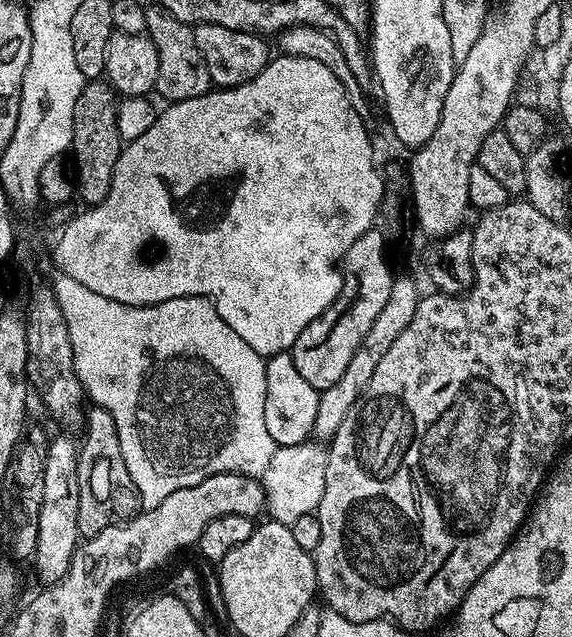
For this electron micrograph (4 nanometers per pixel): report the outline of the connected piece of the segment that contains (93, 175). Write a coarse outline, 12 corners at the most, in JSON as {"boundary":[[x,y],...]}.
{"boundary":[[85,83],[70,156],[85,205],[110,194],[122,141],[117,93]]}

